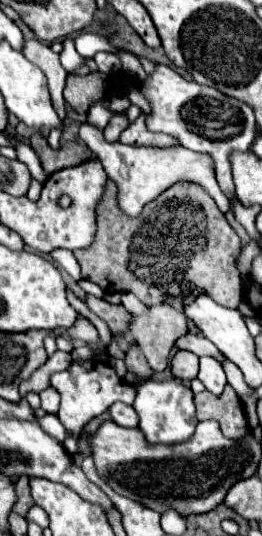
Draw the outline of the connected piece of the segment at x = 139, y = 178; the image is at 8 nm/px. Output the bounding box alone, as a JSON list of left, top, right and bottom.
[79,123,229,217]

